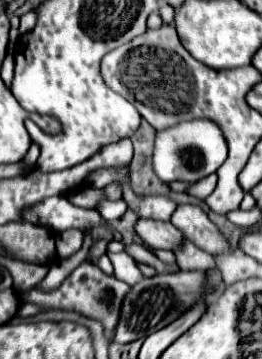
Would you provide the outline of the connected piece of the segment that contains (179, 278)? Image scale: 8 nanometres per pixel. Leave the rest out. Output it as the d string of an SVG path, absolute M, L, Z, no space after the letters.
M180 271L180 273L164 273L154 275L150 279L142 279L132 285L128 295L124 297L120 309L120 323L114 331L114 341L130 343L136 339L144 339L154 331L170 325L178 319L186 309L190 309L198 299L204 297L204 273L202 271Z

